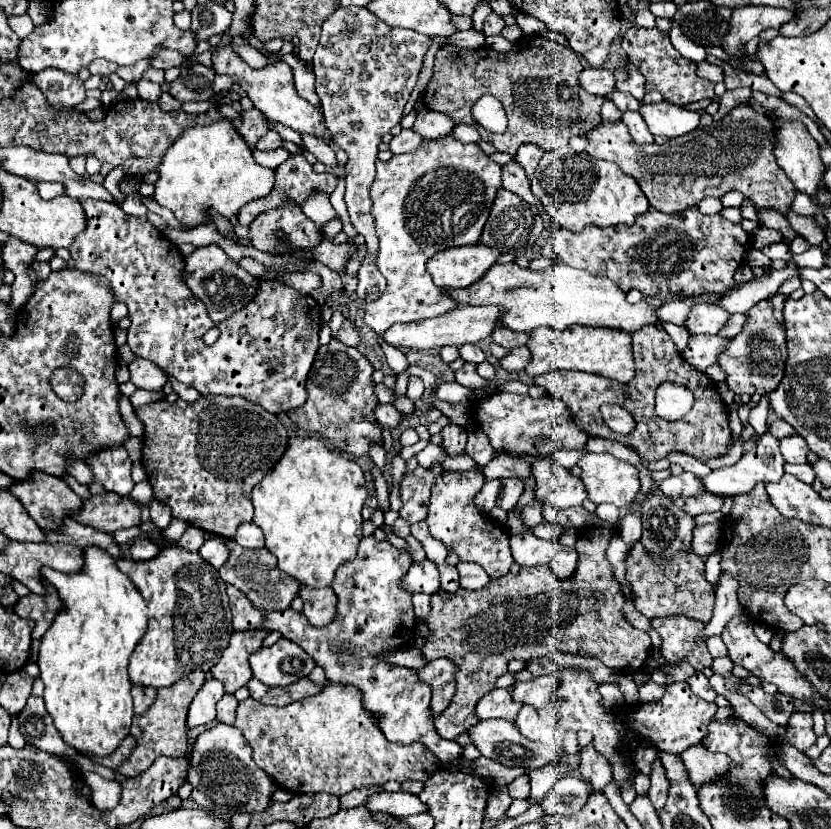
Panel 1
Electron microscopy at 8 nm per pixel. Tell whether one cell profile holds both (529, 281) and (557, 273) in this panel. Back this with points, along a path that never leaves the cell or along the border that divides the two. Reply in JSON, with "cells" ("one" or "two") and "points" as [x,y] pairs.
{"cells":"one","points":[[545,279]]}

